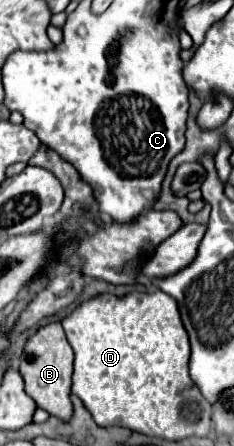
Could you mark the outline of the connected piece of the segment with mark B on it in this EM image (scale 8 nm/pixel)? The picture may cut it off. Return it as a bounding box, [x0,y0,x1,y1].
[20,323,74,421]

